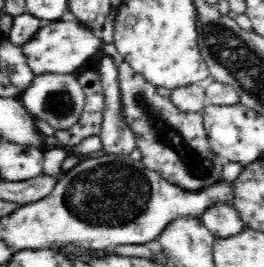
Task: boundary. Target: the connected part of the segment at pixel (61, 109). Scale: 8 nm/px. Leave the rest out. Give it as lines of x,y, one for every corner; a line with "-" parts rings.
76,73
35,75
32,83
21,94
20,100
34,118
46,121
58,132
64,132
78,123
85,104
85,95
77,75

